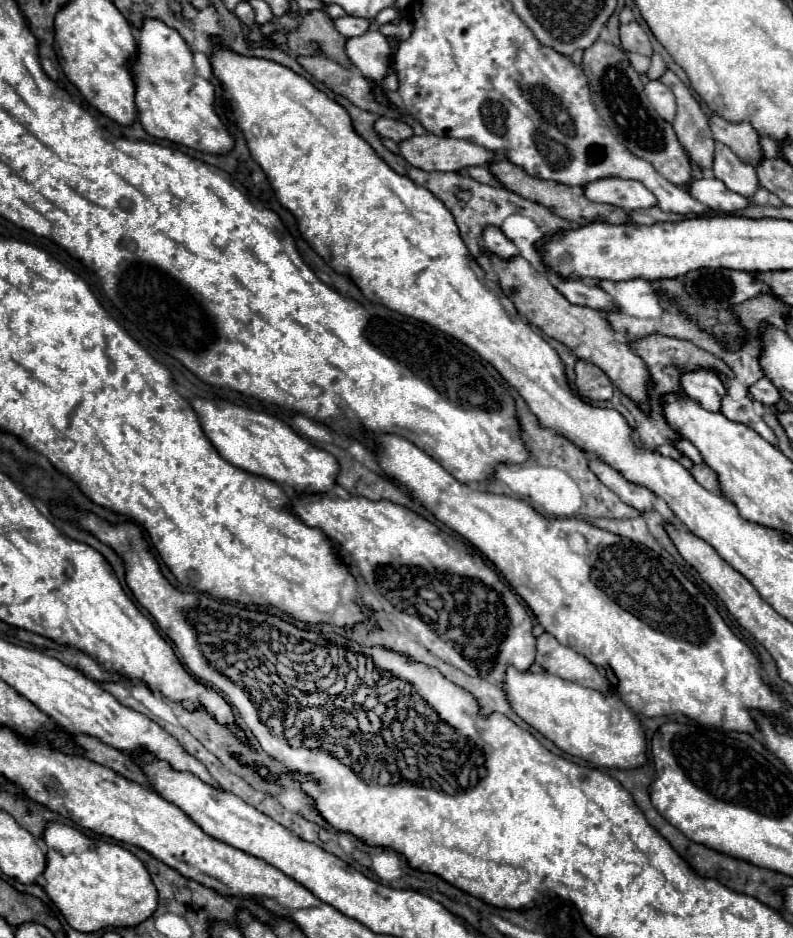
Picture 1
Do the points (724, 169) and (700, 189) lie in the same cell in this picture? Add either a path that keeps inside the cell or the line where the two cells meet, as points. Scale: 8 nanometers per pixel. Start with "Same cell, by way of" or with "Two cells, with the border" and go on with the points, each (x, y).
Two cells, with the border (710, 173), (712, 177), (724, 182), (731, 192), (736, 192), (745, 198), (751, 199)

